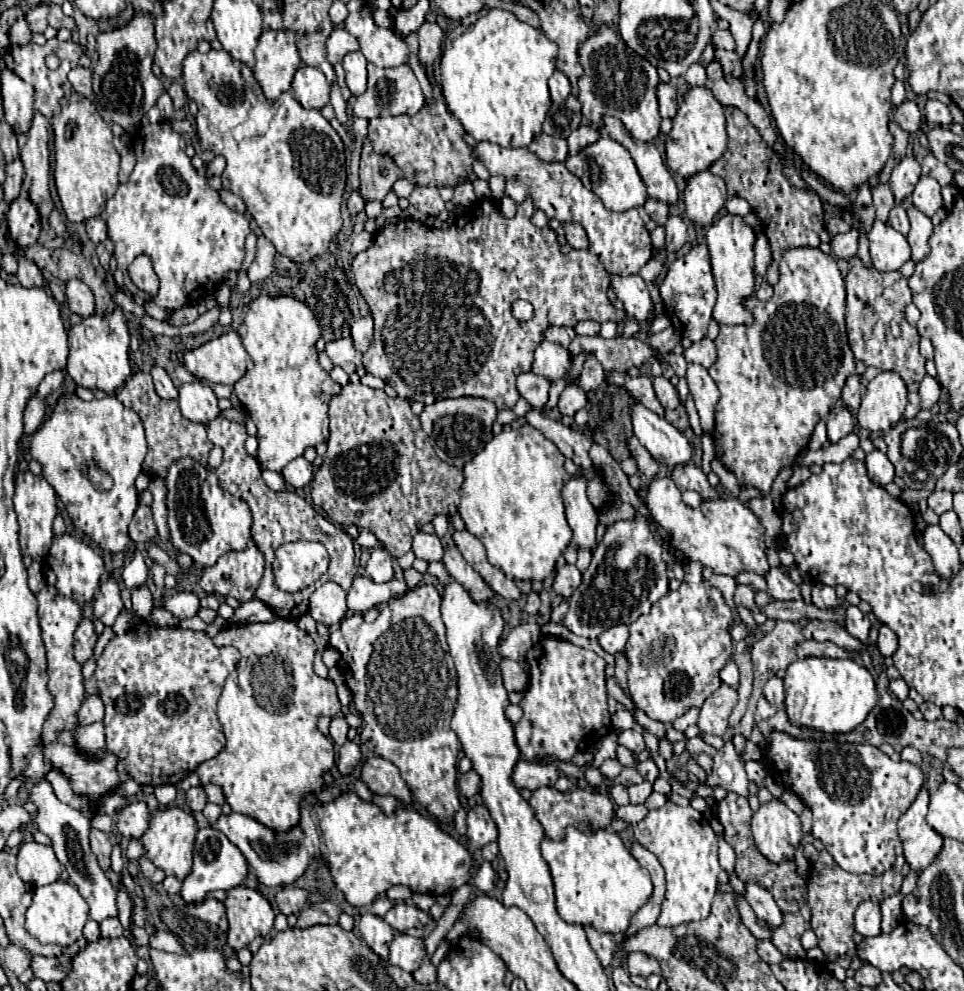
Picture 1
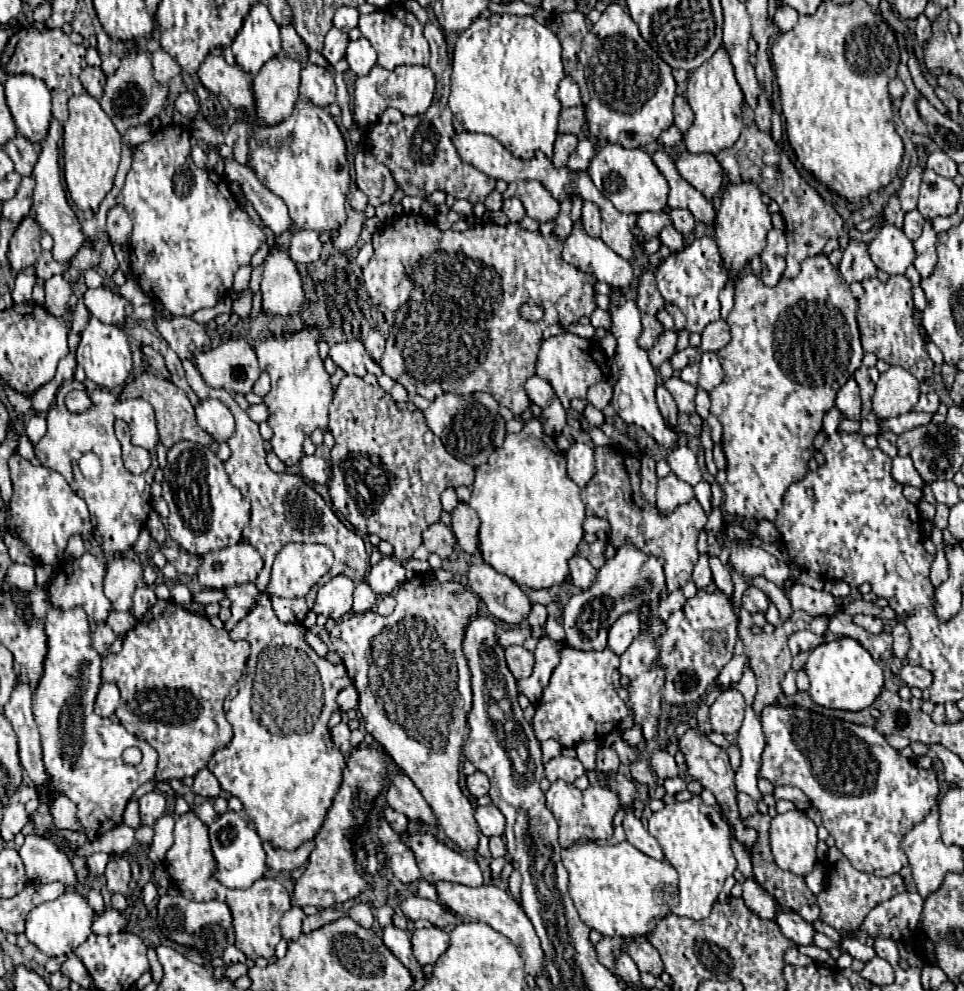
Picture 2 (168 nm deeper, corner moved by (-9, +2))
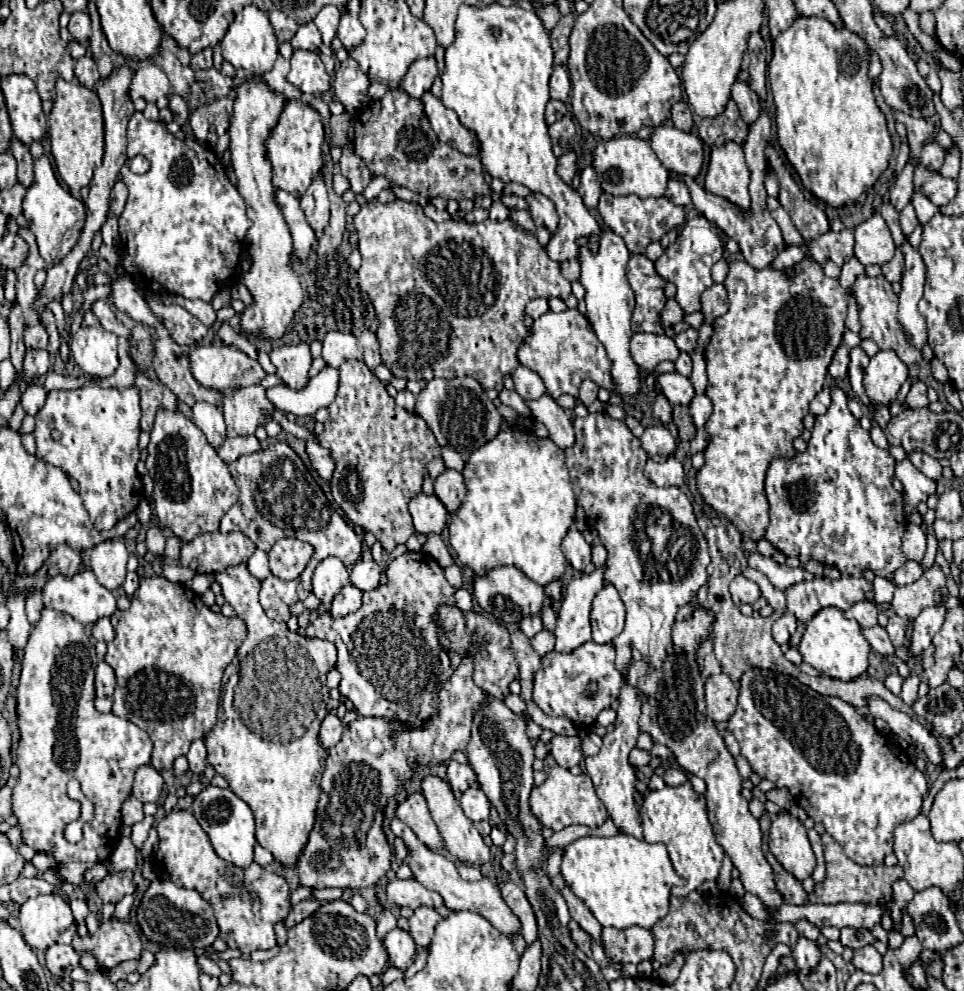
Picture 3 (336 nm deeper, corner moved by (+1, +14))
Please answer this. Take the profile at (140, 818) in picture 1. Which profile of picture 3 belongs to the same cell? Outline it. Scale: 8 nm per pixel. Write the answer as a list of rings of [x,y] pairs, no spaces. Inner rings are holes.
[[[146,764],[146,766],[140,766],[136,770],[134,786],[132,786],[132,796],[138,798],[142,804],[158,802],[158,798],[162,794],[162,788],[164,788],[164,780],[158,774],[158,770],[154,770],[154,766]]]

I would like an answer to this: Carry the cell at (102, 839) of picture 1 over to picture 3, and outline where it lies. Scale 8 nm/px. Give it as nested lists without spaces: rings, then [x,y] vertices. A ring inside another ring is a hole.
[[[122,870],[122,872],[110,872],[104,880],[96,884],[96,894],[102,898],[102,902],[118,902],[126,894],[134,894],[134,884],[132,884],[132,872]]]

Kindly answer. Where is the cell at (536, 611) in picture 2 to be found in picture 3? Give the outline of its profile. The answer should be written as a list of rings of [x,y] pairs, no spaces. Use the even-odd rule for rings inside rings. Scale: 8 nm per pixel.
[[[526,616],[526,618],[520,622],[520,630],[522,630],[528,638],[532,638],[534,634],[538,634],[538,632],[542,630],[542,620],[540,620],[540,616]]]

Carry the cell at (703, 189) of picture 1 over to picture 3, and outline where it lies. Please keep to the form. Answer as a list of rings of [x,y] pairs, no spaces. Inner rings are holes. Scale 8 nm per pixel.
[[[656,126],[650,136],[652,150],[658,160],[670,170],[678,174],[686,174],[696,178],[702,170],[704,148],[702,140],[692,132],[682,132],[674,126]]]

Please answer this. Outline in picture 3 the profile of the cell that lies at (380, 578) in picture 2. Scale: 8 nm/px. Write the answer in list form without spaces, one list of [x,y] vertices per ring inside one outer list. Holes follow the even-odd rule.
[[[358,560],[352,568],[350,582],[358,586],[362,592],[370,592],[378,586],[380,582],[380,566],[374,560]]]

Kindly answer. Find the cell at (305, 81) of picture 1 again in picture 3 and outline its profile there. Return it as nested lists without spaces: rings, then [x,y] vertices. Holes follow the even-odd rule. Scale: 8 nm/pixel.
[[[294,50],[290,60],[288,82],[294,84],[304,94],[324,94],[330,88],[330,76],[324,70],[324,64],[316,52]]]

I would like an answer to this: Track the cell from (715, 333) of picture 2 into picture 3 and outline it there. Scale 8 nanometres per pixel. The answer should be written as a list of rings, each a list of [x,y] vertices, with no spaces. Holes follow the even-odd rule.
[[[712,284],[708,290],[704,290],[700,312],[704,316],[704,324],[714,324],[716,318],[720,318],[720,316],[724,316],[724,312],[728,312],[726,288],[722,284]]]

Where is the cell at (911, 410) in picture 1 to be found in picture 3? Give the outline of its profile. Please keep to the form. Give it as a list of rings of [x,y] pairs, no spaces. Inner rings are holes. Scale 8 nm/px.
[[[914,382],[908,396],[906,396],[906,404],[910,408],[922,408],[928,406],[928,396],[926,396],[926,384],[924,382]]]

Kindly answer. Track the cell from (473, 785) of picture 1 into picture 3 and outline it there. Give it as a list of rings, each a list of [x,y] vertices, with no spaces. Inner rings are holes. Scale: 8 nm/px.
[[[450,760],[450,764],[448,764],[448,782],[450,782],[454,794],[460,796],[472,782],[476,782],[476,774],[474,774],[470,764],[458,764],[458,762]]]

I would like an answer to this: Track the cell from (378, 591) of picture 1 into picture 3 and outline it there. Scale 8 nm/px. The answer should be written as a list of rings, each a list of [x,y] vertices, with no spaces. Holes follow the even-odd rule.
[[[346,584],[342,588],[342,592],[334,598],[330,612],[334,616],[346,616],[346,614],[358,610],[360,604],[362,604],[362,590],[356,588],[354,584]]]

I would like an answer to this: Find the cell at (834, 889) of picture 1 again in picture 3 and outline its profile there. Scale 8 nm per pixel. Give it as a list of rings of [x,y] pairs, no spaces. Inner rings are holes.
[[[830,834],[822,836],[824,846],[824,858],[826,858],[826,878],[814,886],[814,892],[808,894],[810,904],[840,904],[840,902],[878,902],[888,900],[892,894],[892,884],[900,878],[904,878],[902,868],[896,864],[892,868],[888,866],[860,866],[852,862],[848,856],[844,856],[844,850],[836,840],[832,840]]]

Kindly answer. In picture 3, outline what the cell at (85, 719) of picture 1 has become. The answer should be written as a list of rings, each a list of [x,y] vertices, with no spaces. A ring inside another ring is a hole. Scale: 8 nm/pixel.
[[[100,662],[96,666],[96,698],[112,696],[114,694],[114,688],[116,688],[114,670],[106,662]]]

